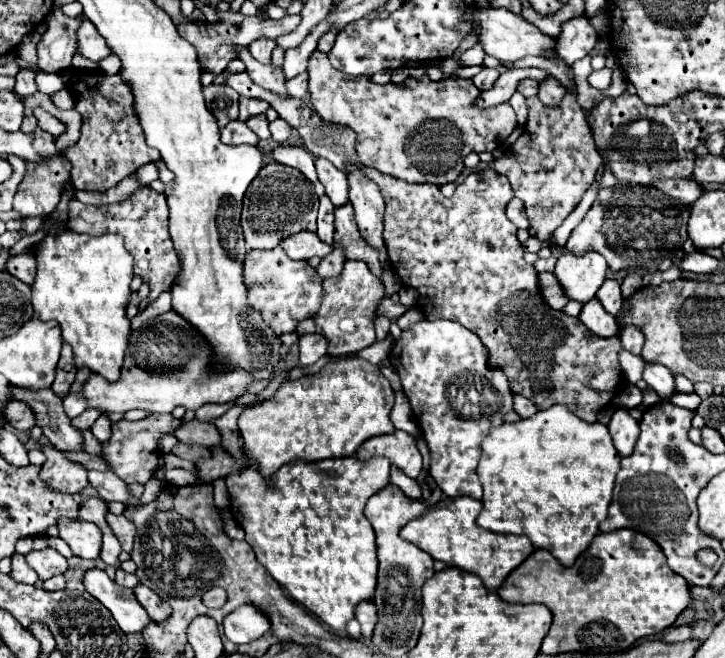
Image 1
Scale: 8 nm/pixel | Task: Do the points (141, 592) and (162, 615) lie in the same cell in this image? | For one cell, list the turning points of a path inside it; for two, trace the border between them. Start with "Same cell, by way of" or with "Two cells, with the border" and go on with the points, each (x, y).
Same cell, by way of (147, 604)

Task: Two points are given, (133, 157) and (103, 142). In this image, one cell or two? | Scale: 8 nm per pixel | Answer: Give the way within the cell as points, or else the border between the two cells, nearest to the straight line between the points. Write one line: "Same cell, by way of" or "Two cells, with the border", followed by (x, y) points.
Same cell, by way of (115, 149)

